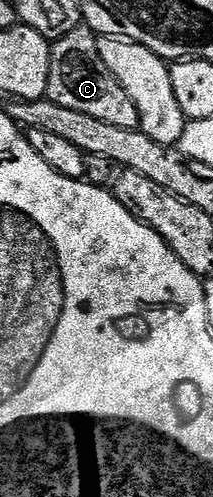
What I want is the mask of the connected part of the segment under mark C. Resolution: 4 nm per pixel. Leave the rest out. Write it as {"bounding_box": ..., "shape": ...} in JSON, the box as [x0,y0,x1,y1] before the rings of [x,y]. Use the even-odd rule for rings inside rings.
{"bounding_box":[47,24,141,130],"shape":[[[82,24],[67,32],[67,36],[52,43],[49,51],[51,68],[47,96],[55,104],[63,104],[63,108],[72,108],[75,112],[83,112],[86,116],[95,116],[95,120],[115,124],[115,128],[136,130],[140,127],[141,121],[135,108],[135,100],[127,96],[123,84],[119,84],[111,68],[103,64],[103,56],[99,56],[98,37],[90,26]]]}

